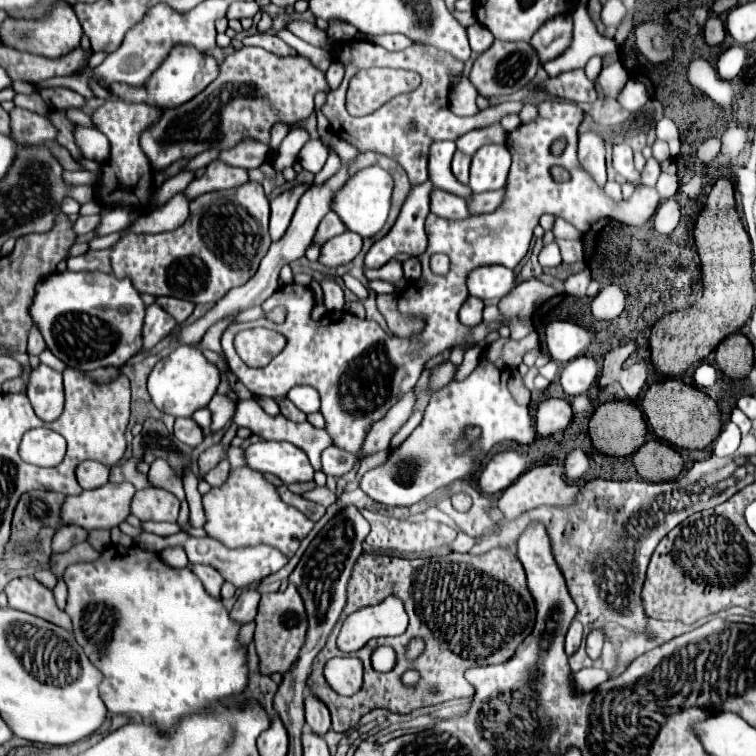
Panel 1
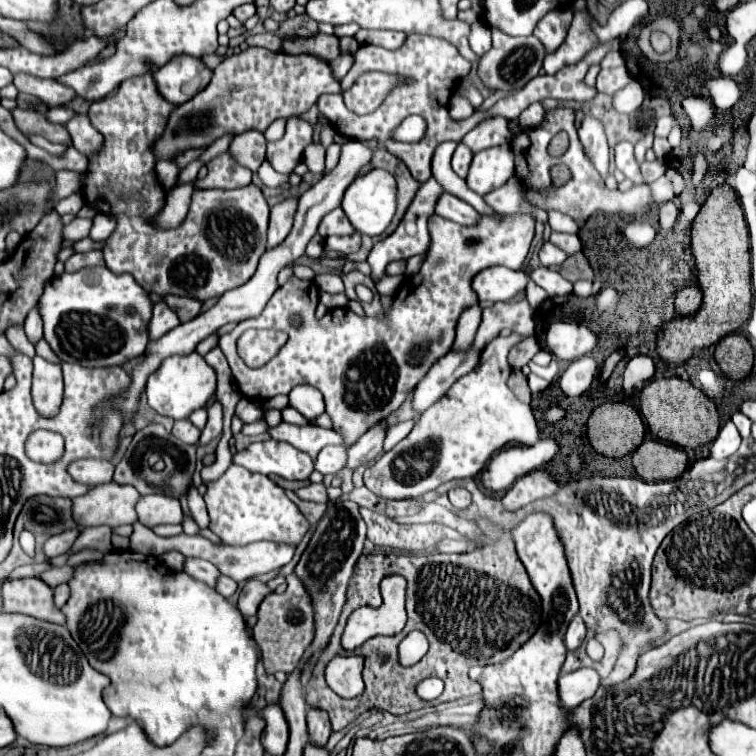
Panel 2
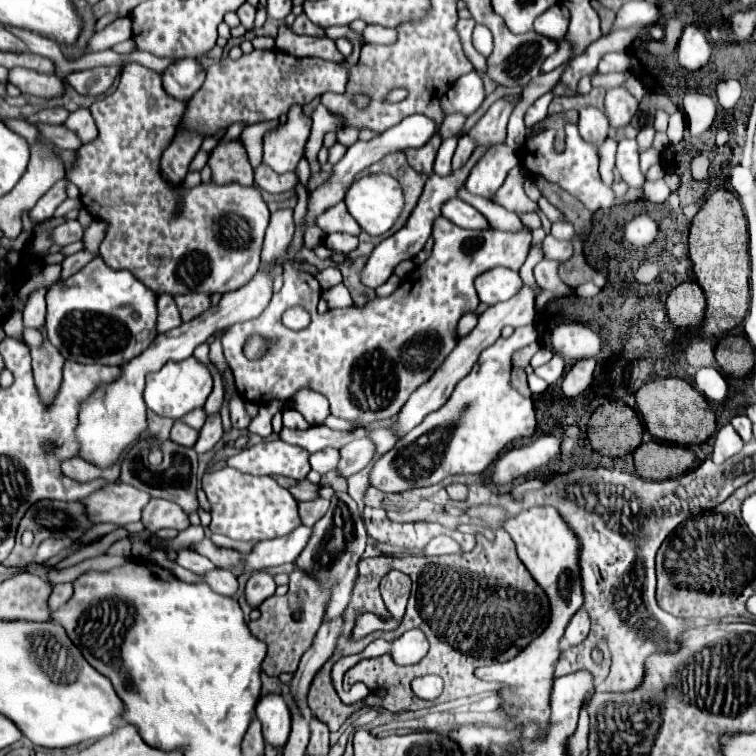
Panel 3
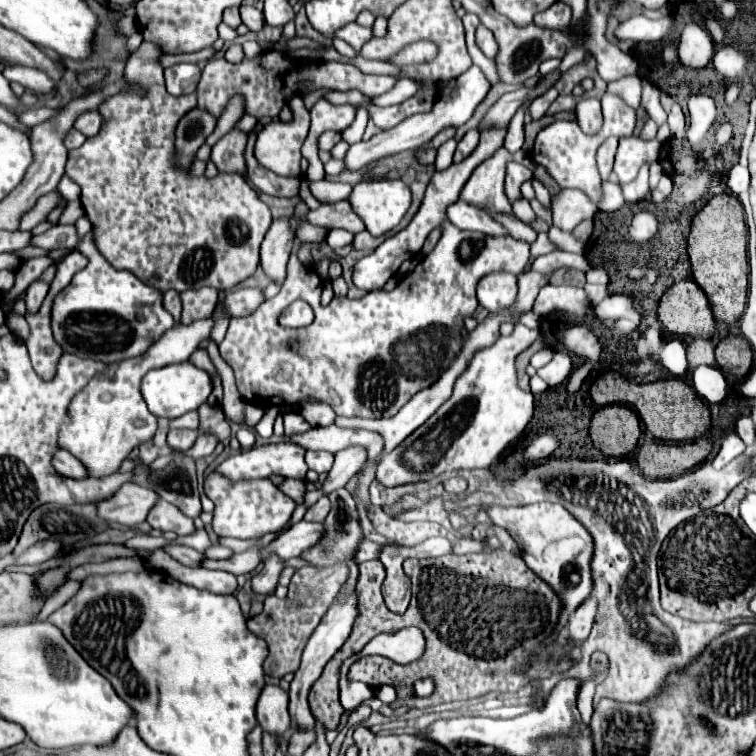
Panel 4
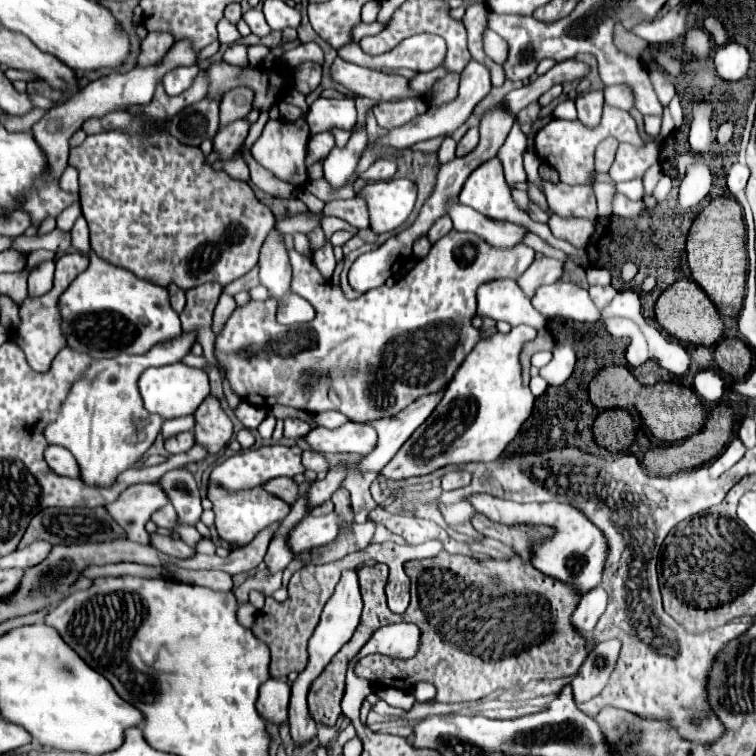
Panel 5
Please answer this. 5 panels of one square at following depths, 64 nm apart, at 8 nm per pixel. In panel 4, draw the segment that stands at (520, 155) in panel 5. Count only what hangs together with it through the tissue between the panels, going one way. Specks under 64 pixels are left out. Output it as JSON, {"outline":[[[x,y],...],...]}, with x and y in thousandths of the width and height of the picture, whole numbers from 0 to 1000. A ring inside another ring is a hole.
{"outline":[[[700,132],[694,135],[683,151],[680,151],[680,156],[675,159],[675,164],[672,164],[672,177],[669,177],[669,188],[667,188],[667,196],[675,201],[675,204],[680,204],[680,201],[685,201],[690,193],[693,193],[693,152],[694,144],[701,140],[705,132]],[[672,214],[669,220],[669,259],[675,267],[680,267],[683,262],[688,262],[688,243],[701,238],[704,228],[698,222],[693,222],[685,214]]]}

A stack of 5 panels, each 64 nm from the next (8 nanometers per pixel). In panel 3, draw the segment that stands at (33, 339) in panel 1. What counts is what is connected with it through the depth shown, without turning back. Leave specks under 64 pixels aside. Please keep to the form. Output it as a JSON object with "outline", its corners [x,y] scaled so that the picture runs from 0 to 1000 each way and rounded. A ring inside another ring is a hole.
{"outline":[[[48,381],[32,405],[32,429],[40,434],[53,434],[61,415],[61,386],[63,381]]]}

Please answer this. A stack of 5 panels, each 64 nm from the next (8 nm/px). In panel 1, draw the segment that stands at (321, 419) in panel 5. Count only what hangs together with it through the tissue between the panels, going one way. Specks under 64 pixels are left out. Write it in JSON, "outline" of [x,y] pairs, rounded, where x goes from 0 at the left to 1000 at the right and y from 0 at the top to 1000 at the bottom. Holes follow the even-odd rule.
{"outline":[[[392,511],[381,519],[381,526],[402,548],[413,548],[413,545],[423,542],[423,521],[413,511]]]}

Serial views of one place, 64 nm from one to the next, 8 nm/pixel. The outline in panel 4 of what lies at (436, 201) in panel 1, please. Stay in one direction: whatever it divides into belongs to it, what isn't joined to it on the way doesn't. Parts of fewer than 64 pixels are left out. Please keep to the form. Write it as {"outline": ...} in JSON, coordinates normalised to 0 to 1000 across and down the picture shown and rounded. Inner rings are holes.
{"outline":[[[611,265],[601,267],[593,275],[593,291],[608,304],[627,304],[646,312],[675,312],[675,307],[669,307],[669,302],[659,291],[653,291],[640,278],[622,272]]]}

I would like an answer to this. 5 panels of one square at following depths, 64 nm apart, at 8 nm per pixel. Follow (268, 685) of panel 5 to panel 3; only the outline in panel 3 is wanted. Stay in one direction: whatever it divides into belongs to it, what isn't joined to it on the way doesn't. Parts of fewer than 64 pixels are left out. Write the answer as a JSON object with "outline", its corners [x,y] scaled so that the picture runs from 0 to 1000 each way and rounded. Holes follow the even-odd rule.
{"outline":[[[354,915],[339,934],[339,950],[347,955],[349,979],[365,989],[373,989],[381,979],[386,952],[378,926],[365,915]]]}

